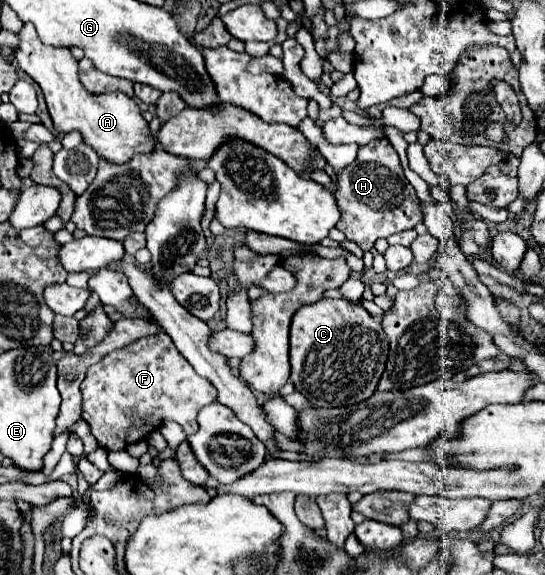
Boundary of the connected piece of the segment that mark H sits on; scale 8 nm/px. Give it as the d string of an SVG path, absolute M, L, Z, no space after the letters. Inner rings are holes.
M375 139L359 147L357 159L337 175L335 183L335 197L341 209L341 221L337 223L337 229L345 233L345 239L357 243L363 251L373 249L377 239L413 229L423 221L415 189L405 179L397 151L387 139Z

